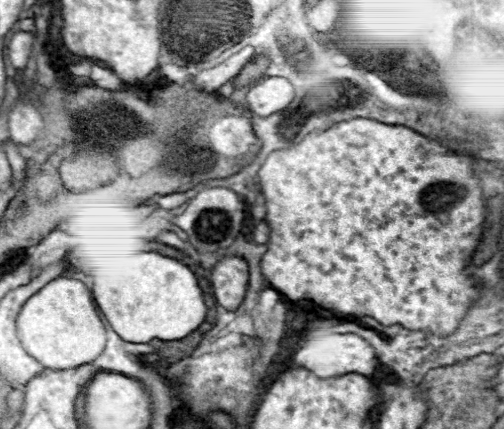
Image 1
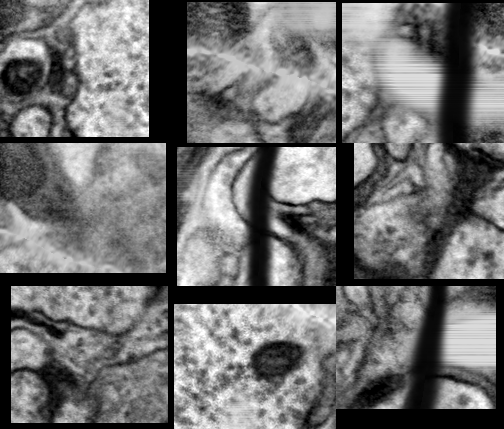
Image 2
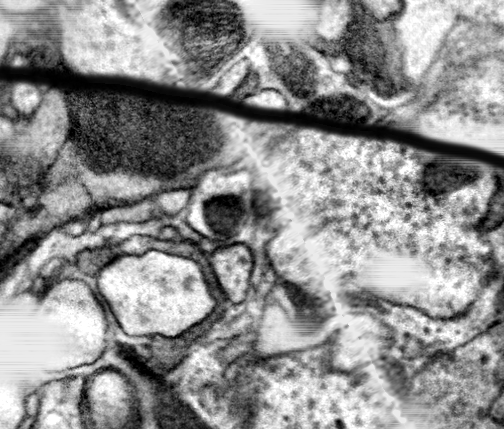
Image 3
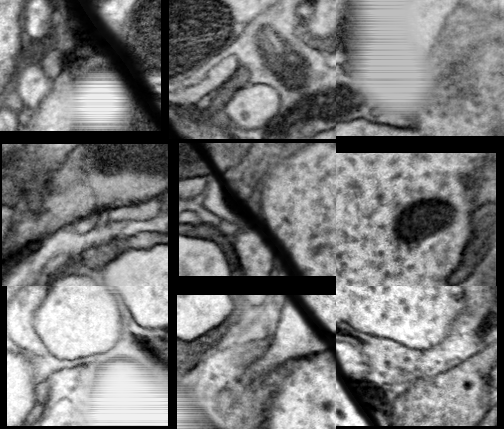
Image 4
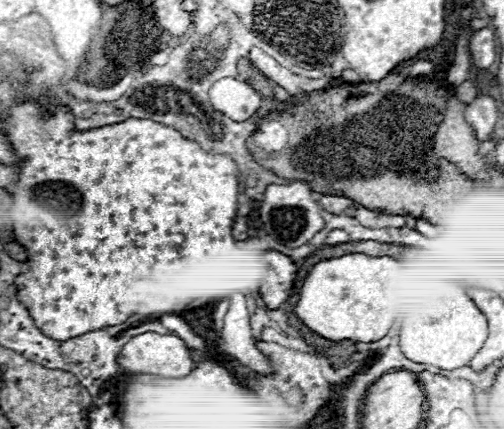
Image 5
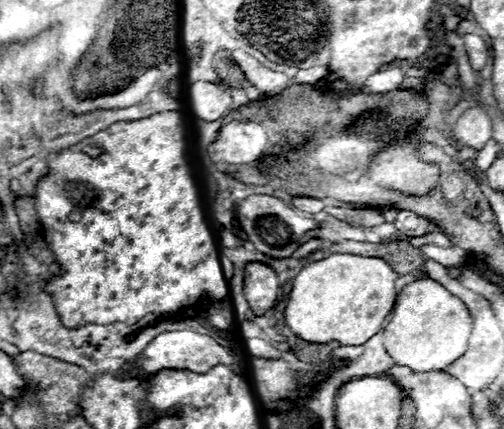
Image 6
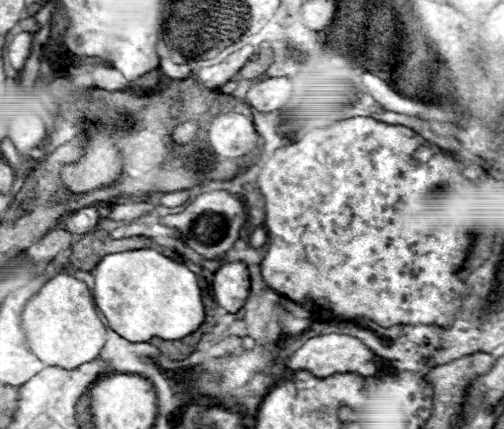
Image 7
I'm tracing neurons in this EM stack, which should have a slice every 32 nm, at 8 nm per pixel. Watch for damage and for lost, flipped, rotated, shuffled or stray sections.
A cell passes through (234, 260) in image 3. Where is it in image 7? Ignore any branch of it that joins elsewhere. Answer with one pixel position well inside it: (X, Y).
(233, 283)

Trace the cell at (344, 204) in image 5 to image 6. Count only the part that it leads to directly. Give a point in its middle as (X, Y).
(305, 204)

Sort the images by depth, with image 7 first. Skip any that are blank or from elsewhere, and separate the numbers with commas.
7, 6, 1, 2, 5, 4, 3

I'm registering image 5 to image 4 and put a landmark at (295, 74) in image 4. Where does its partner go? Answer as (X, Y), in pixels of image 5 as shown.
(195, 69)

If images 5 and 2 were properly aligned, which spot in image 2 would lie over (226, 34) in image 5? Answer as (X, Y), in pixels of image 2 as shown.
(275, 33)

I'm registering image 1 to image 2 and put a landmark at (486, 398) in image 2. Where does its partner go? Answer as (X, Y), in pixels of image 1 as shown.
(190, 274)

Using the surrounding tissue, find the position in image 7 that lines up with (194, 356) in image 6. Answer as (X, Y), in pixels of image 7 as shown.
(327, 360)

